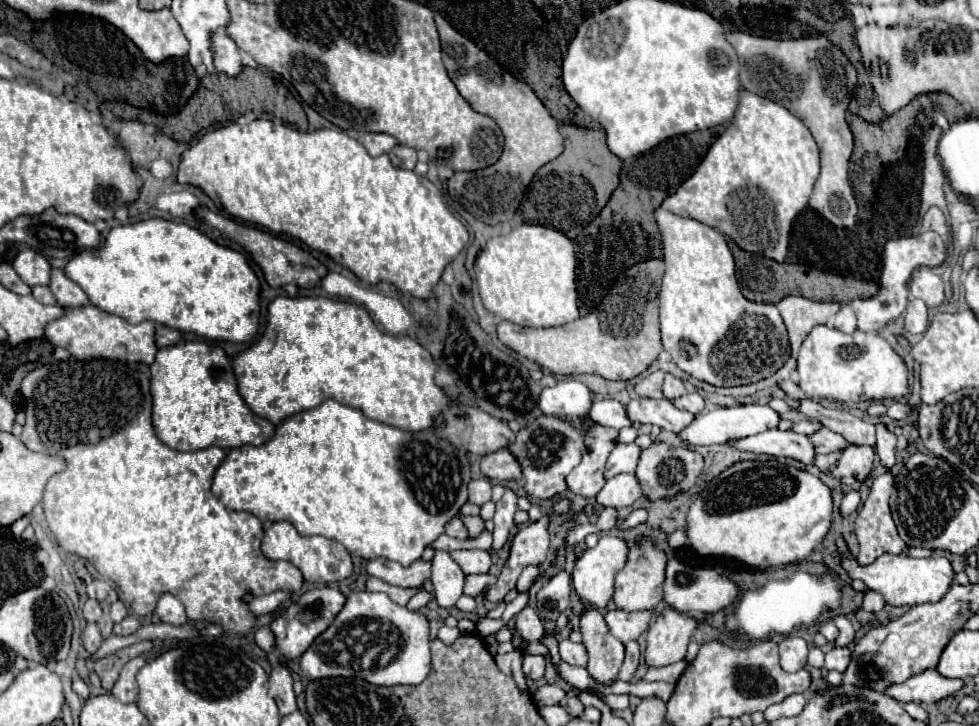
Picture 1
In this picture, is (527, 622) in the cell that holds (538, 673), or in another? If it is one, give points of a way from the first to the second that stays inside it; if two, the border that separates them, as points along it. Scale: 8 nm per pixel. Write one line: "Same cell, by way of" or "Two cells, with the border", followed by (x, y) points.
Two cells, with the border (523, 658), (527, 657), (528, 655), (539, 655), (545, 658)

